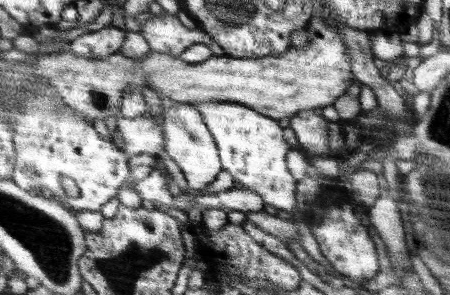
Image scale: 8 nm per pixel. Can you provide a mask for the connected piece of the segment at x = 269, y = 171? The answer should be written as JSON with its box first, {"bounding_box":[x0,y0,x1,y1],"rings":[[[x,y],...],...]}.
{"bounding_box":[192,103,298,213],"rings":[[[196,103],[192,107],[203,115],[208,129],[216,139],[224,171],[233,177],[235,184],[257,191],[265,204],[292,213],[297,201],[295,185],[298,180],[287,168],[285,159],[289,145],[283,139],[283,127],[275,118],[257,113],[239,103]]]}

